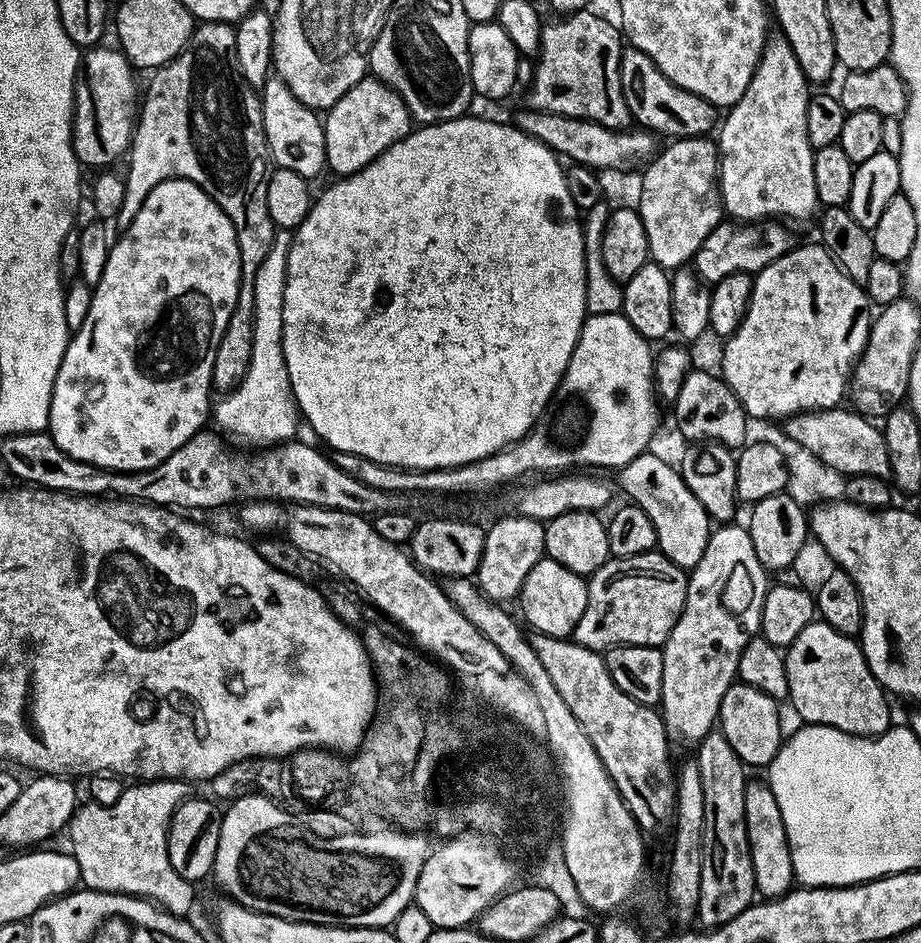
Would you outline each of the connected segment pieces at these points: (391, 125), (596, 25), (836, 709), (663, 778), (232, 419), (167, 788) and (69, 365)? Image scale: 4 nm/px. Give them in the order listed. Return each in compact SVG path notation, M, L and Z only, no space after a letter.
M368 74L359 80L334 106L327 109L324 121L327 167L333 168L337 177L343 178L365 168L394 142L404 139L413 131L414 121L402 98L390 86Z
M588 11L573 12L563 18L556 18L553 24L545 23L541 30L540 51L534 64L532 82L527 89L527 107L535 108L537 112L553 112L579 120L593 120L607 128L627 129L633 119L626 106L626 98L622 98L621 51L621 29L610 26L610 23Z
M817 618L788 645L784 652L784 665L788 679L788 700L793 710L804 719L801 721L805 725L842 730L851 736L881 736L885 730L893 727L892 712L888 709L889 697L868 668L864 651L853 637L844 636Z
M541 632L531 637L534 653L542 662L543 669L550 676L562 701L570 708L574 718L581 724L586 737L590 738L602 766L608 771L609 778L620 792L624 803L631 810L636 825L641 833L649 834L655 828L660 828L664 823L671 821L676 807L676 786L674 783L674 764L668 761L668 740L670 733L664 726L664 717L655 707L634 702L630 694L622 694L618 686L614 686L614 678L610 678L610 670L606 666L603 655L597 649L587 648L576 643L571 638L562 636L547 636Z
M277 231L270 254L266 254L262 266L258 266L258 274L254 278L254 346L248 373L235 389L225 391L214 404L215 427L225 437L233 436L244 444L275 446L297 435L298 409L292 398L292 387L288 385L288 371L282 350L282 294L286 282L286 258L291 245L292 232Z
M150 780L136 782L125 787L122 798L110 806L102 806L91 802L81 803L72 821L68 823L66 837L72 843L70 854L78 862L80 884L94 892L119 892L122 896L138 896L147 898L173 916L187 917L192 903L196 900L193 881L182 878L174 866L170 866L168 853L168 827L179 804L189 799L189 785L183 780Z
M164 180L158 186L154 186L154 190L146 194L142 202L142 210L134 214L130 226L119 234L121 236L117 240L115 237L114 243L108 249L101 280L93 287L90 314L86 314L86 322L82 322L82 326L71 333L66 354L62 358L62 366L58 366L47 431L70 458L93 464L109 472L149 472L162 462L166 462L166 458L170 458L174 450L190 442L190 438L194 438L194 434L198 434L207 425L204 424L207 420L209 423L210 405L214 400L212 371L215 351L222 341L226 322L230 322L230 314L238 298L240 251L236 241L236 231L230 218L226 218L223 210L201 188L189 180Z

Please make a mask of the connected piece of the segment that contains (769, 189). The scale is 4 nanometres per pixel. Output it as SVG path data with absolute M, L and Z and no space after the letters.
M776 30L764 43L754 78L746 86L746 94L727 109L725 118L719 125L718 151L720 154L720 174L718 187L720 202L725 213L728 212L736 222L763 222L773 218L788 220L808 220L817 215L818 201L814 190L813 146L808 137L806 106L810 95L810 85L794 58L794 50L784 33Z

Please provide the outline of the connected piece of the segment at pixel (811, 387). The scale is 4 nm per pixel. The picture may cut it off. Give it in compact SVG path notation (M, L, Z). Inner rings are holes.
M816 242L794 246L755 273L746 314L735 334L723 341L719 375L753 421L780 422L800 412L835 408L849 391L852 370L868 344L873 319L863 287L838 267L824 247Z

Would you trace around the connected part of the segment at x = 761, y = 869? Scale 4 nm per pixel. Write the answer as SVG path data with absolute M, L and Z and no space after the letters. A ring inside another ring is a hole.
M749 779L745 783L742 799L756 891L764 898L783 896L793 887L794 877L790 862L790 846L786 842L786 826L782 826L782 814L778 814L778 801L774 798L774 790L770 790L767 779Z

